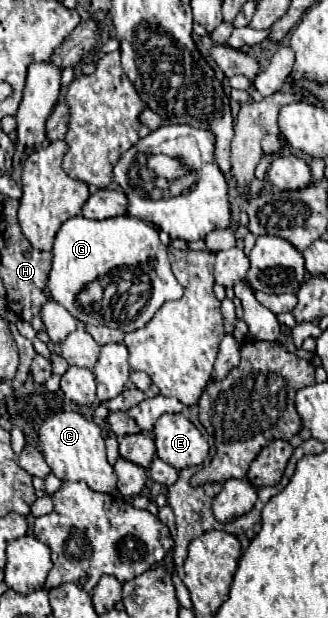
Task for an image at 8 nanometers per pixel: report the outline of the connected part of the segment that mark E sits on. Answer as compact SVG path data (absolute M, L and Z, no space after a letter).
M181 413L159 417L153 429L153 439L157 457L177 471L201 465L209 453L209 445L201 431Z

